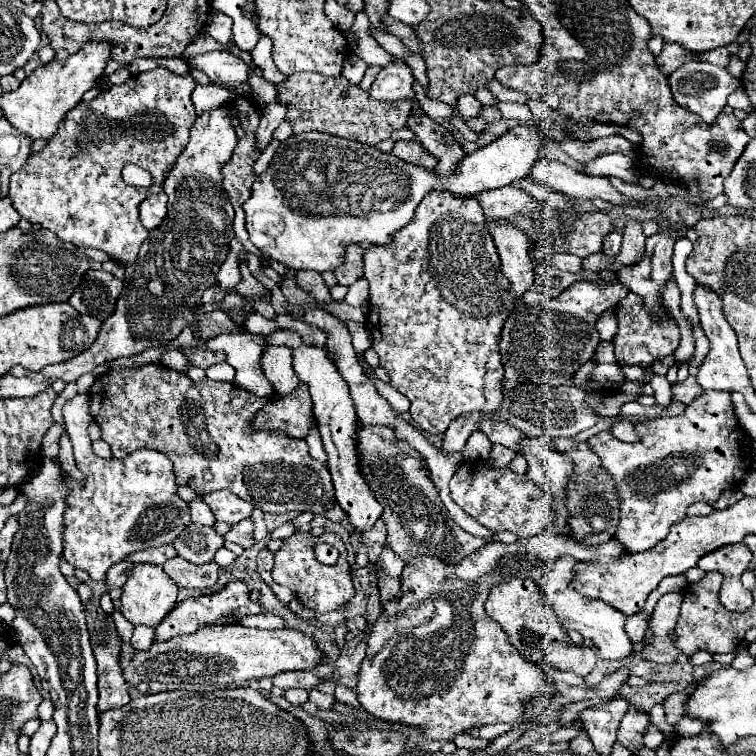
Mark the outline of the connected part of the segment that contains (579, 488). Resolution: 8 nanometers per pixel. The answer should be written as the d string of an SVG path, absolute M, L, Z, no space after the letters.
M553 439L553 443L561 453L571 457L575 465L575 477L569 483L569 491L565 491L565 505L573 535L589 547L609 541L619 525L619 495L615 493L615 485L611 485L611 477L599 469L599 457L595 457L593 449L585 441L575 443L573 439Z

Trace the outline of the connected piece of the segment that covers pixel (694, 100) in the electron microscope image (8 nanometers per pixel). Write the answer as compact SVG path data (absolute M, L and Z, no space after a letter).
M693 61L669 75L669 87L673 97L691 97L691 113L699 115L705 123L713 123L715 117L721 113L721 109L727 105L729 93L741 87L741 79L729 75L729 71L723 67L703 61Z

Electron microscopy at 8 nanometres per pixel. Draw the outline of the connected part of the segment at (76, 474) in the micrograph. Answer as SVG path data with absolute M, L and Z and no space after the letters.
M66 430L63 432L60 439L58 459L61 461L65 471L67 471L67 474L74 478L76 482L82 486L84 484L84 475L76 468L71 440Z

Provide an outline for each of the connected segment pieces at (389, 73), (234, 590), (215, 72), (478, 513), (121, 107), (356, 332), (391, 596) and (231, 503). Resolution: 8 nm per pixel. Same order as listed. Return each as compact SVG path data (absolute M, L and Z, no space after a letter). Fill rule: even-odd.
M395 59L395 63L383 67L371 87L371 99L383 101L383 103L399 103L403 99L411 99L413 101L413 111L411 113L419 113L419 103L415 99L413 93L413 73L409 69L409 65L401 59Z
M231 581L227 583L221 591L211 593L211 595L199 595L199 597L189 597L181 603L175 603L175 607L165 615L165 619L155 627L155 641L167 641L173 639L177 635L189 635L189 633L197 633L199 627L207 627L207 625L231 625L237 623L239 617L245 615L255 615L261 613L263 605L253 603L249 599L249 587L245 585L245 581Z
M211 51L203 55L193 55L185 59L189 67L199 69L209 75L213 83L221 81L227 85L227 89L233 91L237 83L247 83L249 77L249 67L235 55L227 51Z
M483 460L467 461L451 477L449 487L451 499L491 531L511 531L517 537L533 537L555 521L555 499L551 493L545 493L545 489L539 489L527 475L517 475L509 467L491 469ZM469 462L474 463L474 469Z
M153 69L153 71L145 71L145 73L139 73L139 75L133 75L133 77L131 77L127 83L123 83L123 85L113 85L111 89L99 93L99 97L95 97L93 101L81 101L77 107L73 107L73 109L67 113L67 117L63 117L63 121L59 123L59 129L57 129L55 137L51 137L51 141L47 143L47 147L45 147L43 151L39 151L39 153L33 153L33 155L27 159L27 163L23 165L23 169L11 175L9 197L11 197L11 201L13 201L15 209L17 209L17 213L19 213L21 217L25 217L27 221L39 223L41 227L45 227L45 229L57 233L57 237L59 237L61 241L69 241L69 243L73 243L73 245L77 245L77 247L95 247L95 249L101 249L101 251L105 251L109 257L113 257L115 261L119 261L121 265L131 265L131 263L137 259L137 253L139 253L139 247L141 247L143 239L147 239L147 235L149 235L149 231L147 231L147 229L141 225L141 221L139 221L139 205L141 205L141 201L143 201L145 197L163 191L163 181L167 179L167 173L171 171L171 165L175 165L179 153L185 149L185 145L187 145L187 141L189 141L189 129L191 129L191 125L193 125L193 121L195 121L195 117L197 117L197 115L195 115L195 105L193 105L193 101L191 101L191 93L193 93L195 85L197 85L197 81L195 81L189 73L187 73L187 75L175 75L175 73L167 71L167 69ZM127 163L135 163L135 165L147 169L147 171L151 173L151 177L153 177L153 185L147 187L147 189L145 189L145 187L131 187L131 185L127 185L127 183L123 181L123 177L121 177L121 171L123 171L123 167L125 167Z
M349 321L349 323L345 323L345 325L347 325L347 329L349 329L351 337L353 337L353 347L355 347L355 351L357 351L359 355L365 355L365 351L373 347L371 335L369 335L369 333L367 333L367 329L363 327L363 323Z
M379 575L379 593L381 593L381 605L387 601L397 601L401 597L401 581L389 575Z
M231 491L207 493L203 497L203 501L213 509L217 521L225 521L225 523L231 523L231 525L247 519L253 511L253 507L247 501L235 497Z

